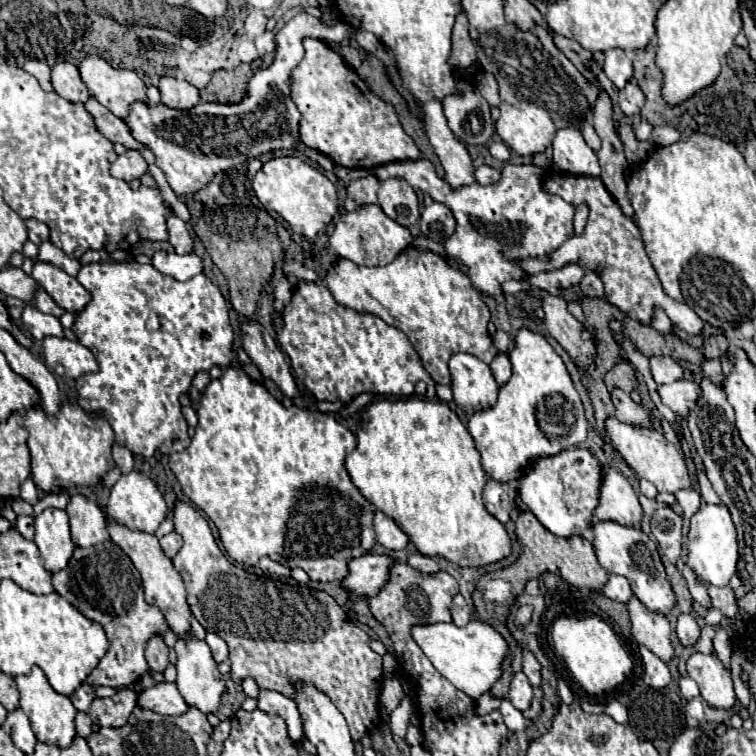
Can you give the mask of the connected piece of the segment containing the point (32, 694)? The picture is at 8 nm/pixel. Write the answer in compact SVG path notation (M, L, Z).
M34 666L30 670L30 674L26 674L26 676L14 676L14 682L16 682L18 692L20 692L20 708L24 710L24 714L28 714L36 738L40 742L48 742L48 744L56 744L56 746L70 746L72 738L76 736L74 716L78 712L74 708L74 704L70 702L70 698L58 694L48 684L46 674L38 666Z

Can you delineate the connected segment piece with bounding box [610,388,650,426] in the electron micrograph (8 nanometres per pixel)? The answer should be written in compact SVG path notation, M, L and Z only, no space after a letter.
M612 388L610 396L612 396L612 404L616 408L614 416L620 422L628 422L628 424L634 424L634 426L638 426L638 424L646 426L648 416L650 416L650 412L648 412L646 406L632 402L630 394L624 392L624 390L620 390L620 388Z

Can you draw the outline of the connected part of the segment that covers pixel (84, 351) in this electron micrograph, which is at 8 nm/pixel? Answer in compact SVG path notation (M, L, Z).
M44 338L44 360L54 374L66 378L78 378L98 370L96 356L80 342L66 338Z

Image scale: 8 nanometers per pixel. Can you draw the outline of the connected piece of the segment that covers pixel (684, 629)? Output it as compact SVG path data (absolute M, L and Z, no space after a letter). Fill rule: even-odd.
M682 614L676 624L676 634L684 646L694 646L700 638L700 626L692 614Z

